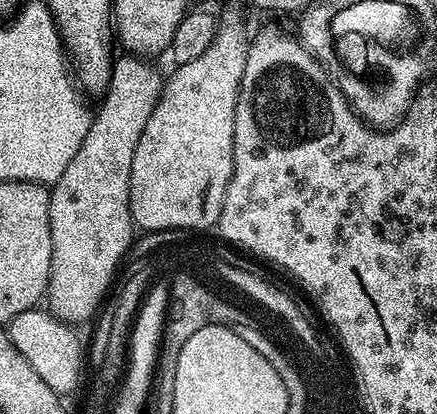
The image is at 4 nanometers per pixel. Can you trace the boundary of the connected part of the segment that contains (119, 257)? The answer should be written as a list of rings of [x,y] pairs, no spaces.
[[[121,54],[114,59],[109,84],[100,97],[101,105],[95,108],[89,121],[87,138],[83,138],[79,154],[71,158],[63,176],[51,185],[51,274],[47,304],[49,300],[48,307],[59,320],[92,321],[98,315],[103,304],[101,299],[135,240],[133,212],[129,208],[131,162],[135,158],[135,146],[139,146],[143,126],[147,126],[147,118],[151,118],[151,110],[155,110],[163,87],[163,72],[161,76],[160,70],[153,64],[156,63],[152,59],[132,54]]]

